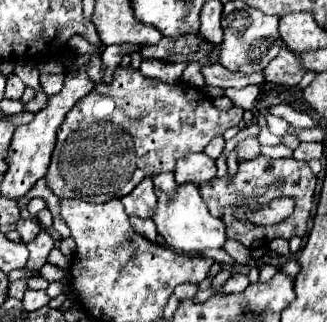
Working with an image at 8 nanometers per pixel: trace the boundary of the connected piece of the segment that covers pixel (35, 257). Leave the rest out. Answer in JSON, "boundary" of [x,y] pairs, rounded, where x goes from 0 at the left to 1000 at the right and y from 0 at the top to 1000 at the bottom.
{"boundary":[[[128,708],[122,727],[92,752],[86,776],[92,776],[92,801],[86,801],[86,826],[92,839],[122,839],[141,814],[147,814],[147,789],[165,770],[165,739]]]}

